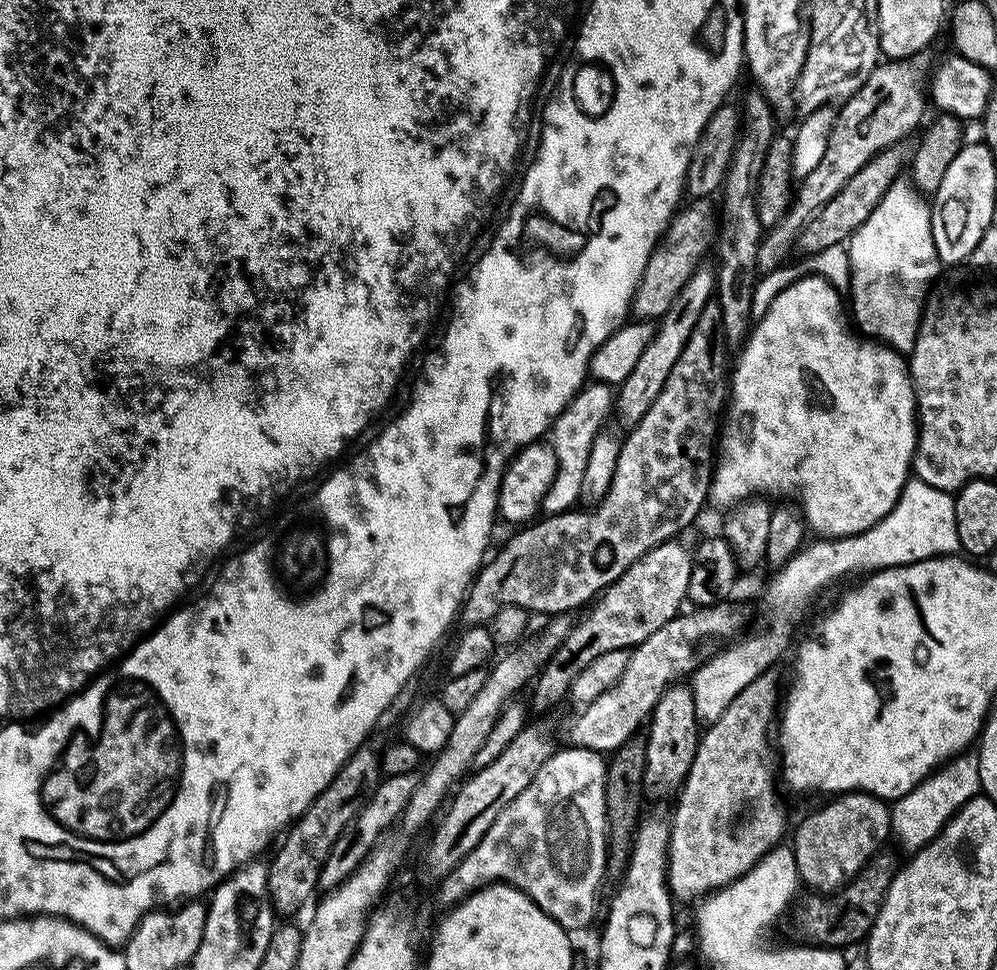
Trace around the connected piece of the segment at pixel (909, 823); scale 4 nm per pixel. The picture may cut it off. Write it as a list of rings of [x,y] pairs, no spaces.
[[[961,754],[940,765],[921,784],[912,789],[891,805],[891,835],[900,839],[904,848],[919,850],[926,847],[935,836],[950,822],[950,818],[970,798],[981,795],[980,775],[978,774],[978,755]]]

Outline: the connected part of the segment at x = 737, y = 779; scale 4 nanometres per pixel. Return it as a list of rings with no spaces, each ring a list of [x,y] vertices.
[[[769,670],[754,678],[754,682],[726,706],[722,718],[703,729],[694,762],[678,792],[680,801],[676,804],[676,814],[670,818],[668,891],[677,901],[695,901],[717,888],[724,888],[739,876],[745,876],[767,852],[783,841],[780,839],[784,836],[784,804],[776,793],[778,756],[773,741],[772,744],[768,741],[768,731],[771,728],[773,731],[782,700],[782,684],[780,688],[774,673]]]

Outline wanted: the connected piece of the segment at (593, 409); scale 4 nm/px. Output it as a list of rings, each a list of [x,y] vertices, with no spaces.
[[[588,382],[566,405],[562,414],[558,414],[550,429],[550,443],[554,450],[554,458],[558,458],[558,470],[554,474],[554,482],[550,482],[550,490],[546,490],[543,506],[545,513],[567,512],[579,501],[582,474],[586,471],[586,461],[590,459],[590,446],[594,446],[594,438],[605,429],[607,424],[604,423],[610,420],[613,412],[613,385]]]

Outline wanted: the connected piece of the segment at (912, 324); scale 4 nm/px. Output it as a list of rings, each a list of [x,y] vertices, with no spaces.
[[[898,178],[892,183],[878,206],[874,206],[874,214],[858,226],[846,246],[835,244],[818,254],[804,256],[801,261],[805,275],[820,276],[839,292],[846,291],[852,271],[850,316],[855,327],[865,337],[887,344],[901,354],[911,353],[925,297],[942,265],[934,250],[929,201],[907,179]]]

